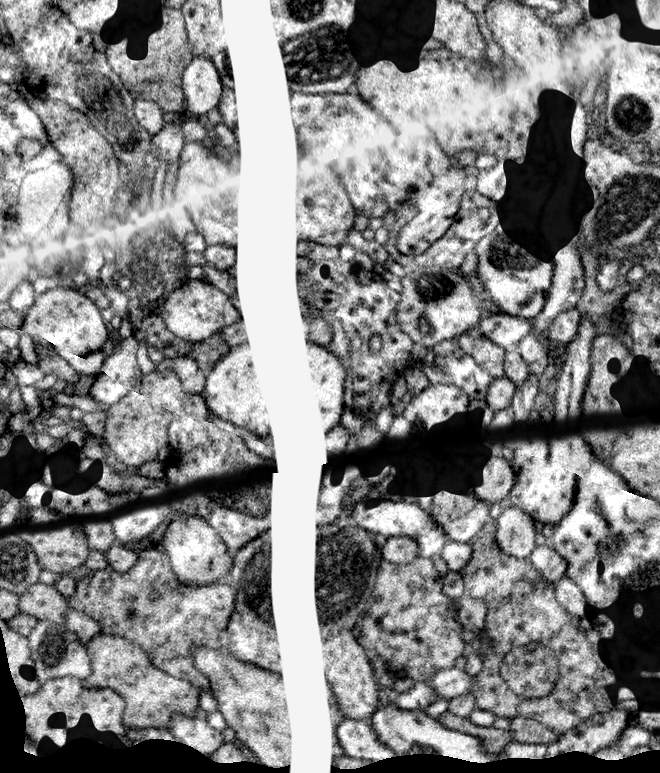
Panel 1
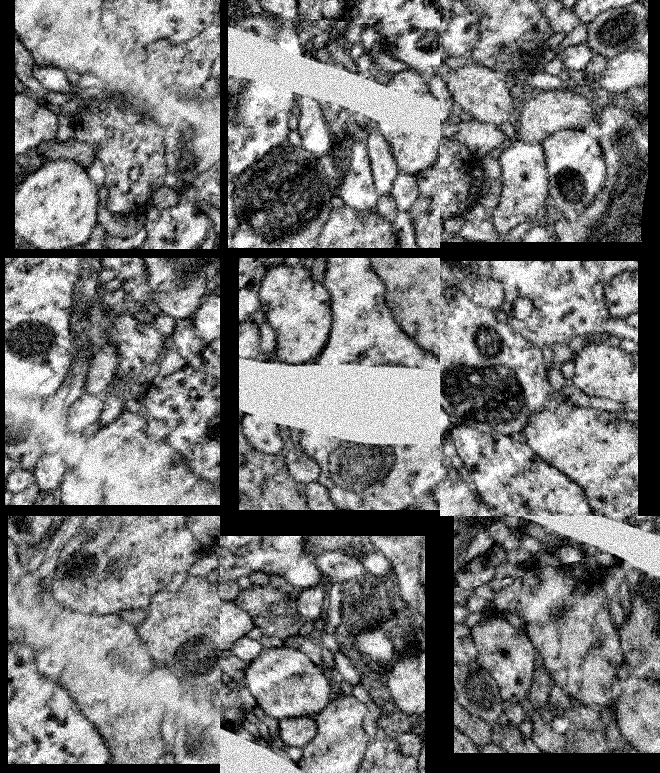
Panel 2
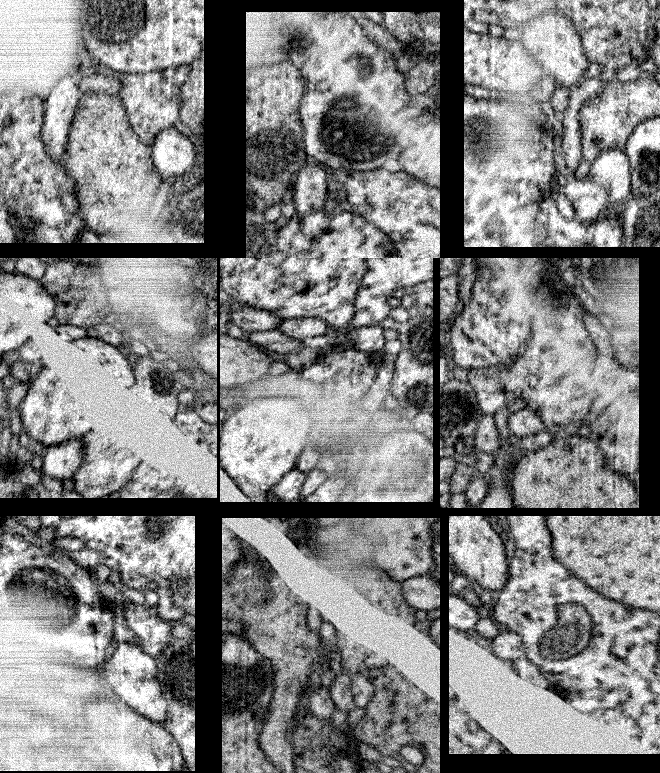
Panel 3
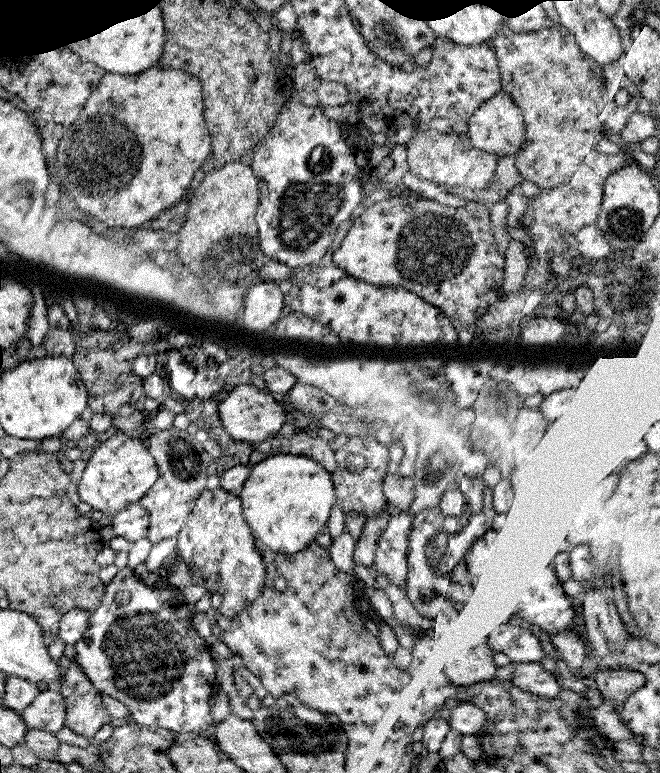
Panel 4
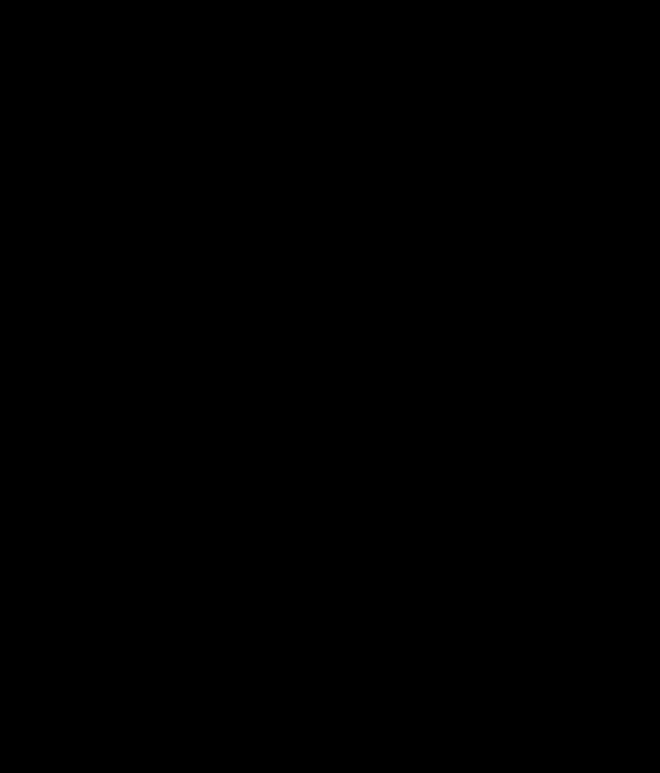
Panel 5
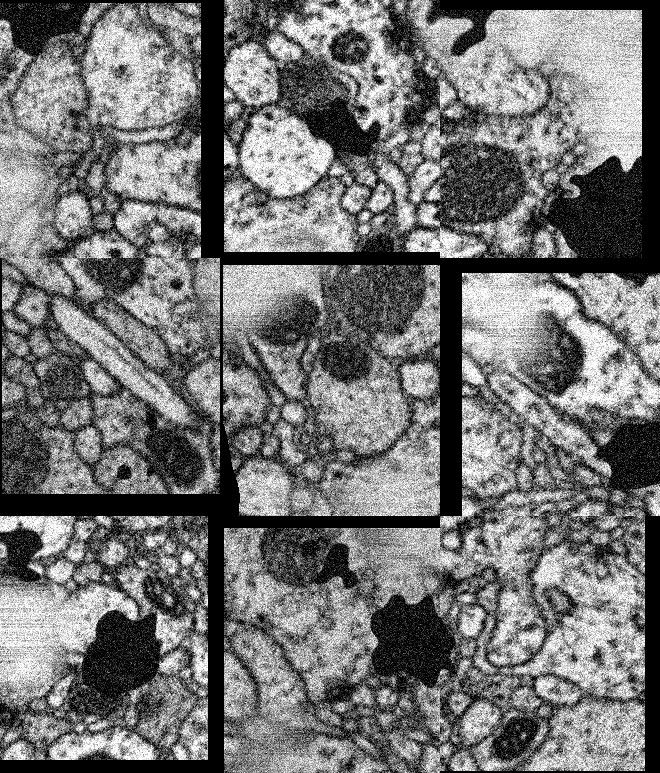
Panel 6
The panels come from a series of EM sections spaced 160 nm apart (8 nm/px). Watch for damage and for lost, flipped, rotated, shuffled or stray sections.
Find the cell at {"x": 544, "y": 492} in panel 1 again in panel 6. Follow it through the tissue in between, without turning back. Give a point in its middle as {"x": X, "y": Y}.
{"x": 437, "y": 536}

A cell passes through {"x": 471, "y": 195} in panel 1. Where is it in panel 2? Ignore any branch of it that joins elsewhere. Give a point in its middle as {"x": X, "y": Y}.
{"x": 189, "y": 64}

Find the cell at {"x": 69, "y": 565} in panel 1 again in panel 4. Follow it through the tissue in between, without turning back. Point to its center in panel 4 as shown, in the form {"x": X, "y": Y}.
{"x": 83, "y": 710}

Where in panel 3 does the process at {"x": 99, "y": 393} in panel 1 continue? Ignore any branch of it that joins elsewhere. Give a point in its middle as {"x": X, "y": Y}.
{"x": 63, "y": 461}

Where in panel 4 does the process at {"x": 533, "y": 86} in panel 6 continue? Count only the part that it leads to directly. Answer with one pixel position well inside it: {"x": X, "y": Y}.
{"x": 449, "y": 159}

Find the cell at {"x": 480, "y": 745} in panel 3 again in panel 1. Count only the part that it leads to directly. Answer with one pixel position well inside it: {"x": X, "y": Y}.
{"x": 509, "y": 587}

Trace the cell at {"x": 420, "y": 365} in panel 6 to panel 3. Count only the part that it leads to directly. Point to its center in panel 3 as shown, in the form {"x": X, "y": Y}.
{"x": 172, "y": 156}

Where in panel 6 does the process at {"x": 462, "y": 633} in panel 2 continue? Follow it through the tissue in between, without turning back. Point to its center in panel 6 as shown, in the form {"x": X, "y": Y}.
{"x": 32, "y": 306}

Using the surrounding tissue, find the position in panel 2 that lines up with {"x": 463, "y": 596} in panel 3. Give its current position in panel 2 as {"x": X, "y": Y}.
{"x": 282, "y": 357}

